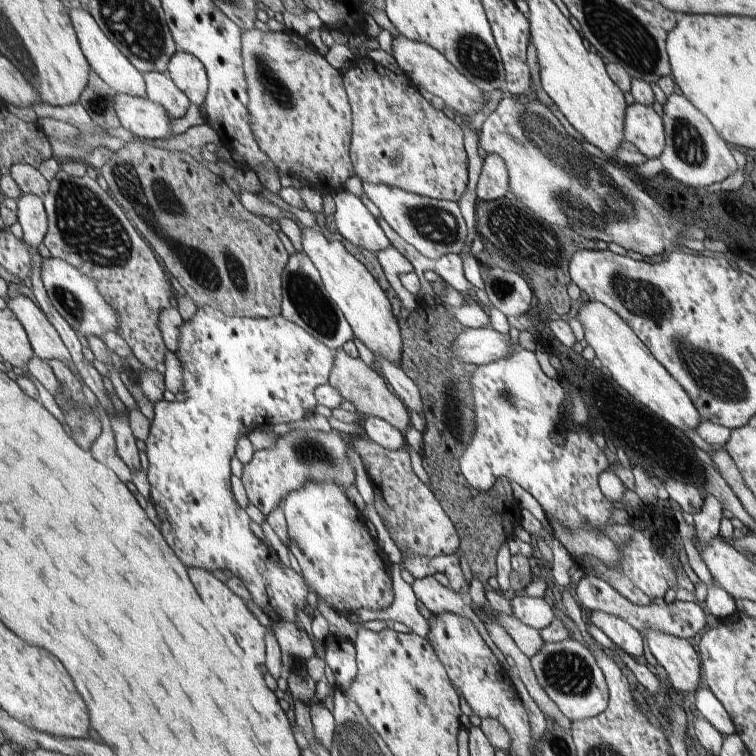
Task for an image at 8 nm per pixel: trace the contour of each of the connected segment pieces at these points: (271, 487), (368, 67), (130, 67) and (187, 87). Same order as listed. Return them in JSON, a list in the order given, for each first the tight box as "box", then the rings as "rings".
[{"box":[241,424,354,516],"rings":[[[299,424],[293,431],[278,437],[271,449],[259,449],[253,454],[252,460],[243,465],[241,476],[249,502],[252,502],[264,516],[275,510],[289,492],[303,487],[307,480],[334,481],[342,488],[354,483],[354,470],[346,460],[348,444],[345,438],[338,438],[338,431],[315,431]]]},{"box":[344,56,468,203],"rings":[[[360,56],[344,73],[355,119],[351,155],[356,176],[362,182],[397,186],[417,195],[456,203],[468,182],[468,158],[460,126],[444,111],[434,108],[406,75],[386,70],[384,76],[373,69],[373,63],[370,56]]]},{"box":[67,2,148,98],"rings":[[[77,2],[67,4],[67,6],[75,32],[78,34],[80,48],[83,48],[88,64],[92,65],[92,71],[96,72],[116,93],[148,98],[143,74],[128,60],[127,56],[123,55],[119,48],[116,48],[116,45],[107,37],[100,25],[92,18],[92,15]]]},{"box":[167,51,209,110],"rings":[[[176,51],[167,74],[192,104],[201,110],[205,108],[209,78],[206,78],[206,68],[199,57],[186,51]]]}]

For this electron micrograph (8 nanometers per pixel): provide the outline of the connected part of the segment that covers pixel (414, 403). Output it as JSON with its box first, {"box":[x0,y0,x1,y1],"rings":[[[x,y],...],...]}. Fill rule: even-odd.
{"box":[377,358,424,414],"rings":[[[377,358],[382,364],[382,376],[386,378],[390,388],[398,394],[400,400],[408,409],[418,414],[424,414],[423,400],[416,384],[410,379],[400,366],[388,362],[386,359]]]}

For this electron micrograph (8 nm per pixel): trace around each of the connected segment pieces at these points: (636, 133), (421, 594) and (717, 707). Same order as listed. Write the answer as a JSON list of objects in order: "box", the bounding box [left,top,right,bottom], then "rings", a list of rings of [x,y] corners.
[{"box":[625,102,666,159],"rings":[[[635,102],[632,106],[628,106],[625,138],[648,159],[662,154],[662,148],[666,146],[665,126],[662,126],[662,118],[656,114],[653,105]]]},{"box":[411,575,488,638],"rings":[[[434,575],[415,579],[411,584],[416,598],[424,603],[424,606],[437,615],[443,612],[460,613],[470,617],[480,630],[481,635],[488,638],[487,628],[475,613],[469,600],[452,588],[444,587]]]},{"box":[694,686,736,737],"rings":[[[706,686],[694,693],[696,708],[700,716],[706,719],[724,737],[736,733],[736,727],[731,716],[725,710],[724,705],[714,696],[714,693]]]}]

